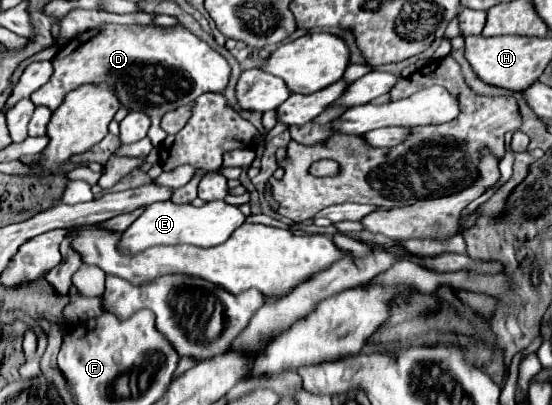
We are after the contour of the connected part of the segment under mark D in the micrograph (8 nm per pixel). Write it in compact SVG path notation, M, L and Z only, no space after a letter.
M102 25L68 41L52 59L54 75L30 95L34 105L58 109L66 93L86 83L108 83L130 111L144 111L152 119L148 137L154 147L166 139L160 119L166 111L194 101L202 93L224 93L230 81L228 61L184 27Z

